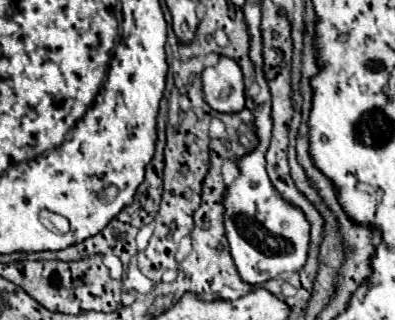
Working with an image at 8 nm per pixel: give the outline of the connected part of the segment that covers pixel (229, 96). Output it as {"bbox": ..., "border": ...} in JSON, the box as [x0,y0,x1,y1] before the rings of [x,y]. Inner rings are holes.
{"bbox":[203,56,245,114],"border":[[[221,56],[219,64],[203,70],[205,102],[221,114],[237,114],[245,108],[243,74],[237,62]]]}

